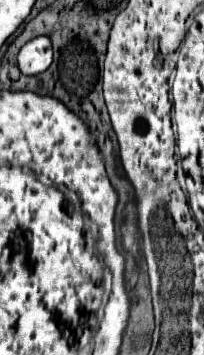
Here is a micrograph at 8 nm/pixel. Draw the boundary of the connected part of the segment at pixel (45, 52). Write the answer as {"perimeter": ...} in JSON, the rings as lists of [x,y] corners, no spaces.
{"perimeter":[[[46,36],[26,42],[18,54],[18,68],[24,76],[36,76],[52,64],[52,44]]]}

